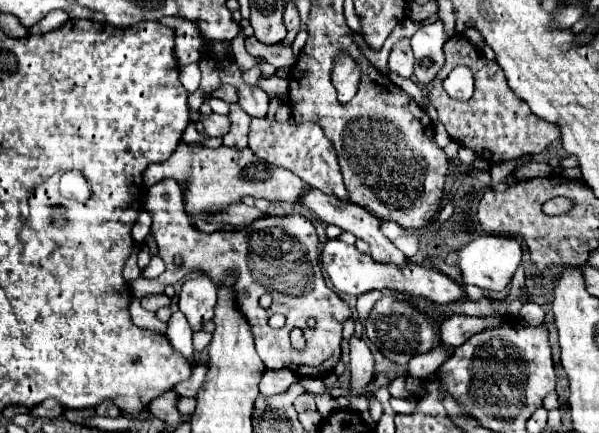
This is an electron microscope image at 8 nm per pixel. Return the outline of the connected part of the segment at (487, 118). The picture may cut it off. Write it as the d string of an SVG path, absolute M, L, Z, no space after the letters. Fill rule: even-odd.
M454 35L444 45L444 65L438 71L436 79L432 81L432 105L438 111L438 119L444 123L448 135L464 145L476 151L480 159L486 159L490 163L500 163L514 159L516 155L534 155L542 153L552 141L560 137L560 129L552 123L546 123L534 115L528 104L520 97L514 95L514 91L508 87L508 81L504 79L504 73L500 71L496 61L490 61L478 51L464 35ZM456 65L466 65L472 69L476 79L476 91L474 97L468 103L460 103L448 97L442 89L442 81L454 69Z

